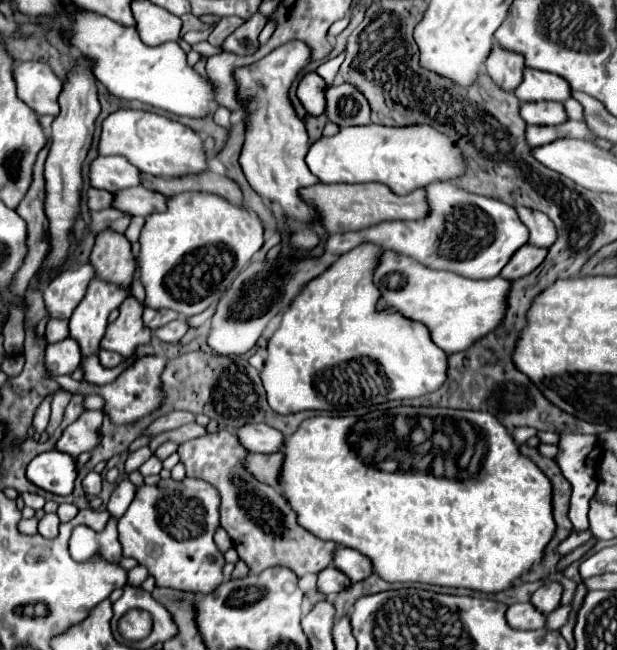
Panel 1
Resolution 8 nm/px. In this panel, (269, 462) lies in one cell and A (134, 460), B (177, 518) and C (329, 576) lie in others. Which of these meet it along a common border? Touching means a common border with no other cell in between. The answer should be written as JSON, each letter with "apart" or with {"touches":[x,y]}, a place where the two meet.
{"A":"apart","B":"apart","C":"apart"}

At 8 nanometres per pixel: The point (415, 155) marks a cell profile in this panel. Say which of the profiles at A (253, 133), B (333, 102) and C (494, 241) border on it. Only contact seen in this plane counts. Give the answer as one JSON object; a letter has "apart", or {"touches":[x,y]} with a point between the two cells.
{"A":{"touches":[307,164]},"B":{"touches":[354,125]},"C":{"touches":[438,181]}}

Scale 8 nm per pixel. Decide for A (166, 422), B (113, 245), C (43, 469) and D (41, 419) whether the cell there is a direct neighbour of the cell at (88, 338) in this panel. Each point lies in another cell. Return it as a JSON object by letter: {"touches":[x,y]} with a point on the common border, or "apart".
{"A":"apart","B":{"touches":[113,283]},"C":"apart","D":"apart"}

